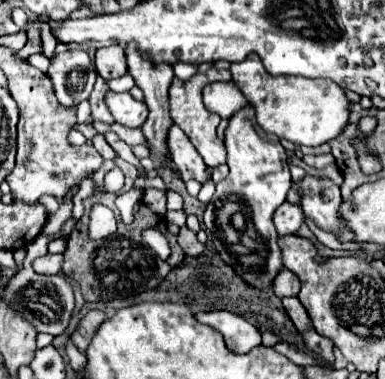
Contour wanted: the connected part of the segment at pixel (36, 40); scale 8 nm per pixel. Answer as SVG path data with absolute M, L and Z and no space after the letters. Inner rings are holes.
M40 17L40 19L38 19L39 21L35 21L32 27L29 28L28 41L25 46L17 52L18 56L24 58L25 60L29 56L39 53L41 51L40 22L45 21L41 18L43 17Z

